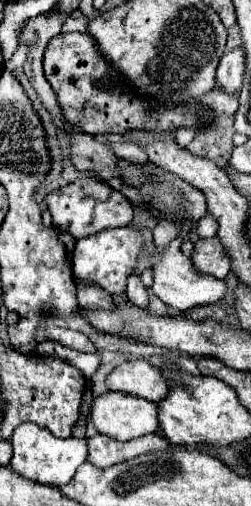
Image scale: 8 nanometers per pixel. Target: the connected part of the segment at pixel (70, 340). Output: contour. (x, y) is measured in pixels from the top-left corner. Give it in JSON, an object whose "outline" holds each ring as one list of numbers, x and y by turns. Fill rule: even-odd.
{"outline":[[46,328,46,334,50,340,54,342,60,342,64,346,70,346,74,350,80,350,80,352,94,352,94,344,88,340,88,336,84,336,82,332,76,332,76,330,64,330,64,328]]}

